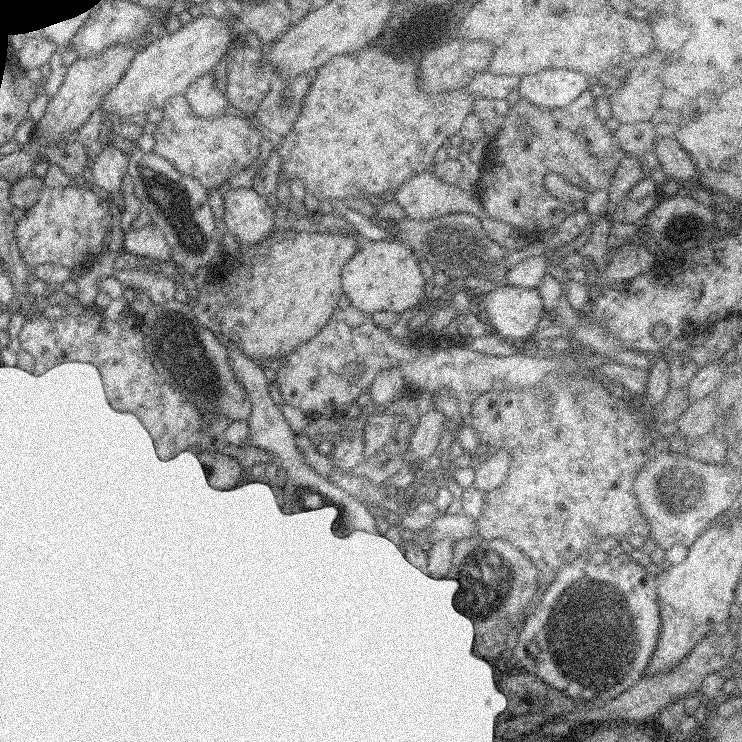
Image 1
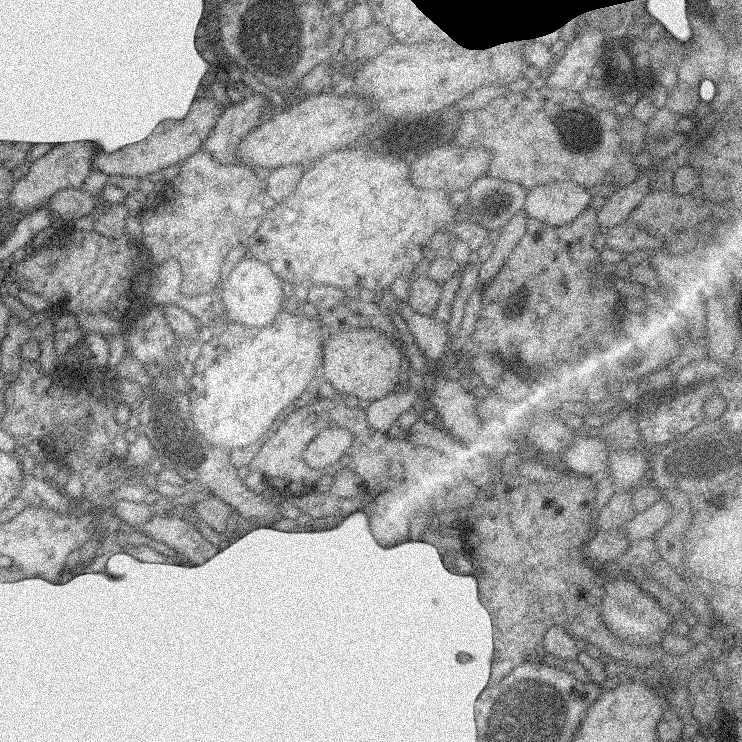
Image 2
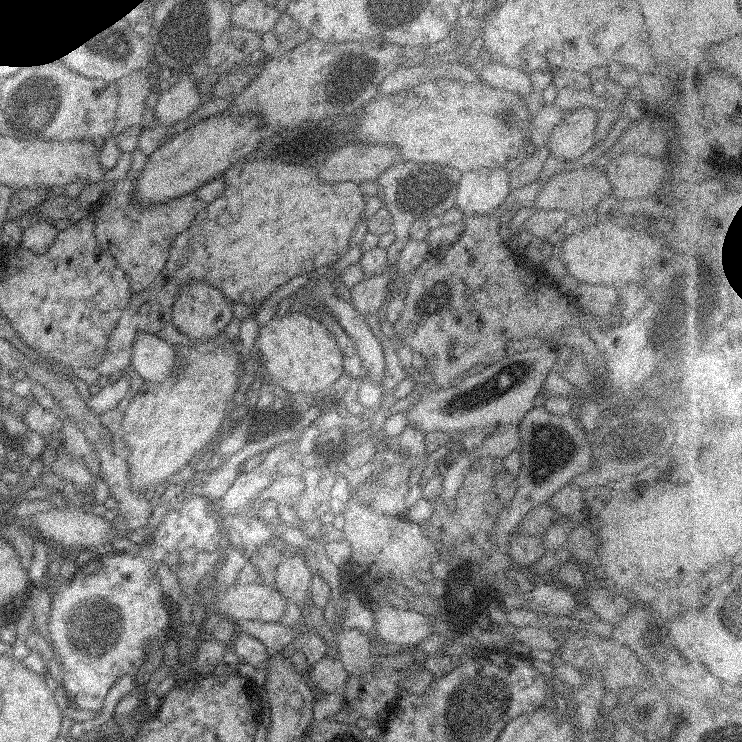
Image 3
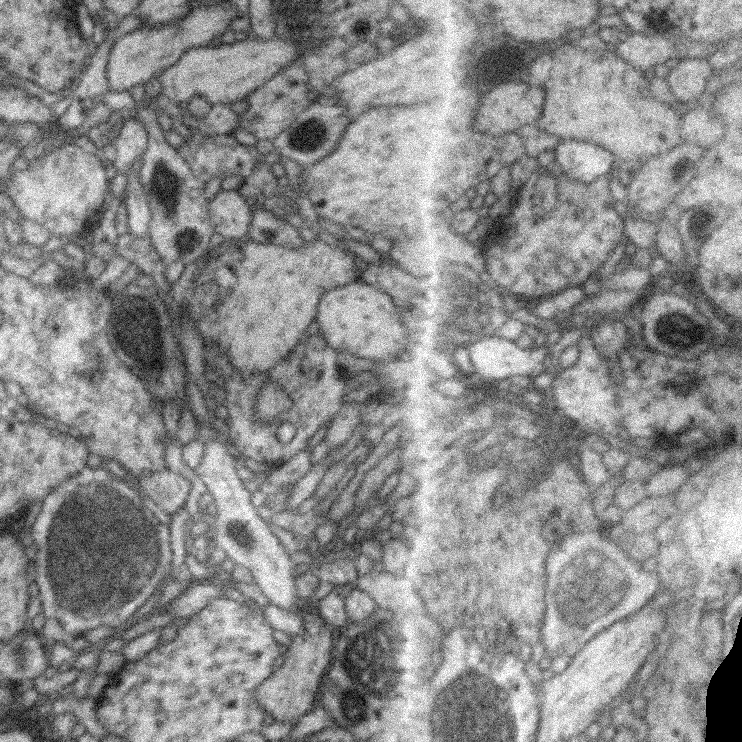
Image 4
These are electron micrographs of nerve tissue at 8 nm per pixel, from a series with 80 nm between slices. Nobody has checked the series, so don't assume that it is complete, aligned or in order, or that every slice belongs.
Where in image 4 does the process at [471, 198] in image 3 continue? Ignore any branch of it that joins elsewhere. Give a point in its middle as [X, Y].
[583, 161]

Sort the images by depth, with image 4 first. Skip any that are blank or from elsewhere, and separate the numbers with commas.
4, 1, 2, 3

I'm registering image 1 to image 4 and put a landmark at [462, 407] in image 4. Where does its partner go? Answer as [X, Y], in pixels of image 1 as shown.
[514, 372]

